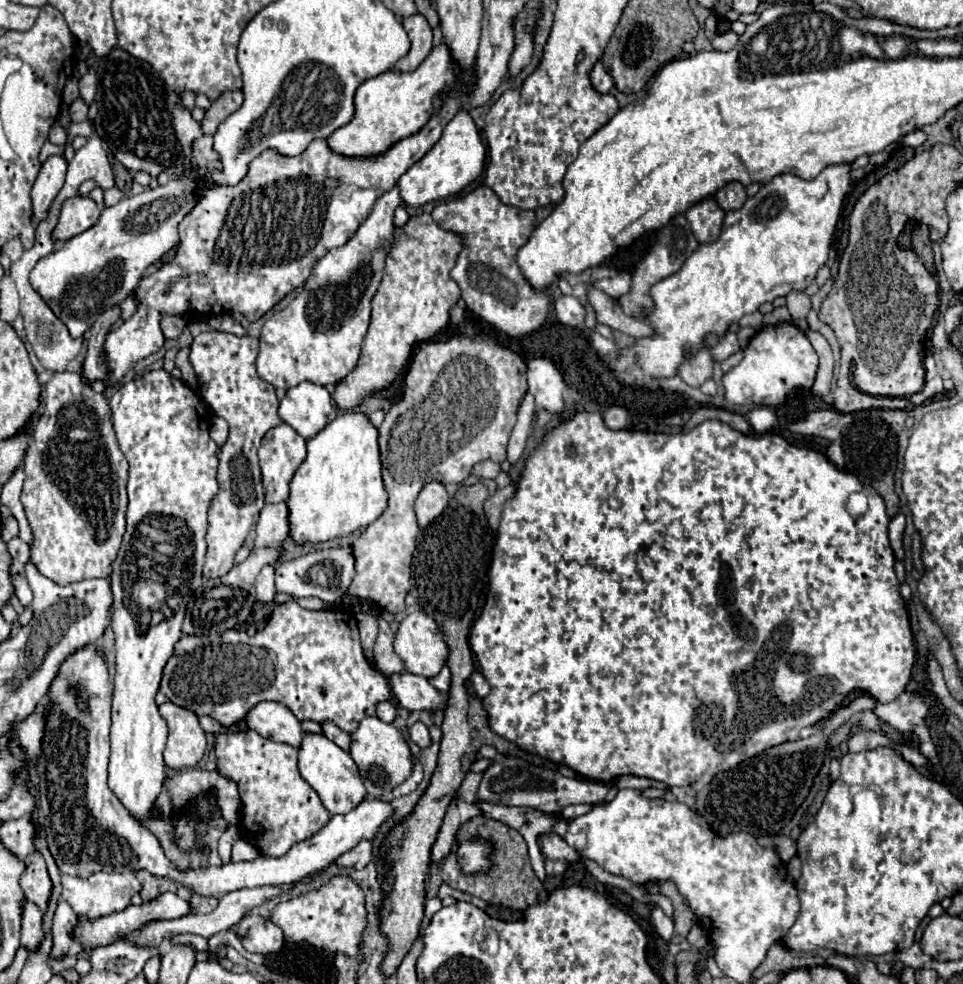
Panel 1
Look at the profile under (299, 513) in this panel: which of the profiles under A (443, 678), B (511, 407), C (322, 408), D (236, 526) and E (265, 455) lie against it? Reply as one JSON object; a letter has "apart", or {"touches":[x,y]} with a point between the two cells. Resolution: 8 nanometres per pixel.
{"A":"apart","B":{"touches":[382,481]},"C":{"touches":[323,427]},"D":"apart","E":{"touches":[296,470]}}

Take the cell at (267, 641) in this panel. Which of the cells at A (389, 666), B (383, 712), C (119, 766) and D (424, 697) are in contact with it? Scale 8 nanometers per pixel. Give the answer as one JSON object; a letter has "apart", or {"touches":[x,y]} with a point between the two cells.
{"A":{"touches":[380,671]},"B":{"touches":[380,702]},"C":{"touches":[167,661]},"D":{"touches":[390,688]}}

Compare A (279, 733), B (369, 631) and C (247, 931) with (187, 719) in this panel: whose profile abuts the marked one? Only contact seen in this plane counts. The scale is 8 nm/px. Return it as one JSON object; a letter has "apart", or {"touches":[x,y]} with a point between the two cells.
{"A":"apart","B":"apart","C":"apart"}

